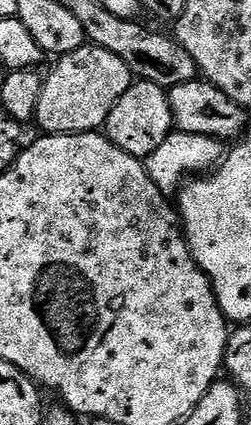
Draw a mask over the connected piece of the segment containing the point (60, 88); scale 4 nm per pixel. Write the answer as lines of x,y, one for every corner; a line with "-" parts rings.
90,44
58,55
56,62
59,63
51,71
46,71
34,125
40,126
43,134
90,134
106,127
113,104
131,87
129,64
121,56

